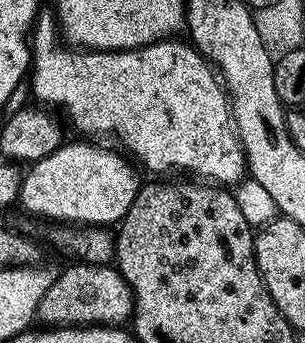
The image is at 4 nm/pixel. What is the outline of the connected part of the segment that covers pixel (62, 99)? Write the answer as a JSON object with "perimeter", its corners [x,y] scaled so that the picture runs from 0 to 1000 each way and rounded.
{"perimeter":[[[131,70],[118,73],[118,102],[102,117],[102,280],[111,294],[131,297],[174,321],[203,315],[216,338],[210,338],[210,347],[216,353],[226,347],[279,394],[269,399],[331,402],[318,397],[384,397],[387,414],[400,420],[393,429],[466,493],[475,487],[489,501],[515,501],[502,507],[616,507],[623,516],[656,519],[662,528],[695,531],[711,542],[774,542],[790,534],[807,510],[810,481],[803,472],[803,440],[790,431],[790,405],[777,399],[777,364],[764,359],[764,318],[715,213],[698,190],[633,137],[630,125],[610,122],[603,114],[593,120],[593,111],[557,111],[548,117],[511,117],[505,128],[475,128],[466,140],[413,140],[403,152],[308,152],[302,146],[256,146],[239,134],[200,140],[203,120],[193,114],[180,82],[170,82],[161,70]]]}

